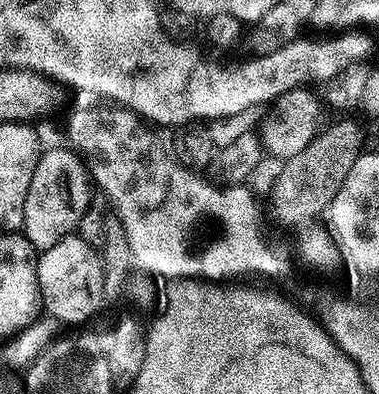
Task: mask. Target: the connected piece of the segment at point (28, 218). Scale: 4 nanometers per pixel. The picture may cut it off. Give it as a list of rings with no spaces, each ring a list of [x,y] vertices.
[[[65,149],[50,150],[47,154],[45,151],[39,157],[36,172],[32,172],[32,184],[28,184],[28,196],[20,211],[21,233],[38,252],[52,248],[52,244],[67,234],[75,233],[84,212],[92,206],[92,179],[87,167],[73,149]]]

